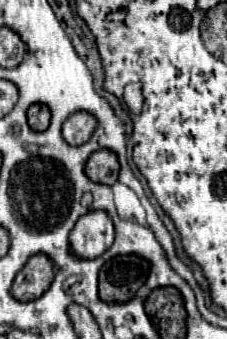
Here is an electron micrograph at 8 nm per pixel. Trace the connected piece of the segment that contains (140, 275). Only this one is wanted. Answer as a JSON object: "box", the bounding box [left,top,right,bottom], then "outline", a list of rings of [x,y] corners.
{"box":[100,255,148,303],"outline":[[[120,255],[100,269],[100,299],[106,303],[126,303],[148,279],[148,261],[138,255]]]}

